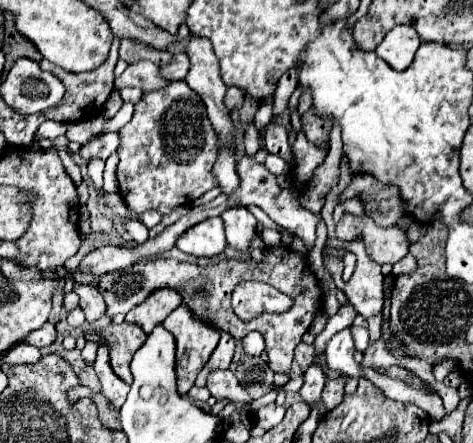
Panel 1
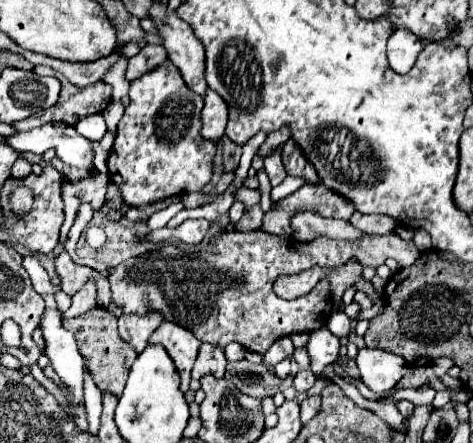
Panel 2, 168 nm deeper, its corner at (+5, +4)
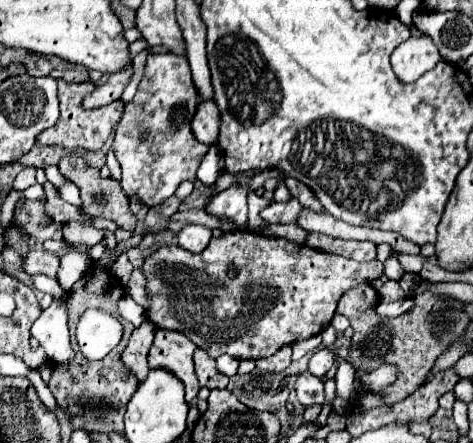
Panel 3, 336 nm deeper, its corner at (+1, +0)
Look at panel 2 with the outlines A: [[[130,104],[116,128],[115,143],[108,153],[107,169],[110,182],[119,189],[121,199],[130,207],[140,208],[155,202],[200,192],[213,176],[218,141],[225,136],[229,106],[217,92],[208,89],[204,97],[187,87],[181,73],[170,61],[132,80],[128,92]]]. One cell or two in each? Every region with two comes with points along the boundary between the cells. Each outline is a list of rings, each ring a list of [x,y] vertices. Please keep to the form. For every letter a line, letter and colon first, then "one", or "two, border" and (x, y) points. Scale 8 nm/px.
A: two, border (204, 97), (200, 113), (200, 134), (203, 138), (217, 141)

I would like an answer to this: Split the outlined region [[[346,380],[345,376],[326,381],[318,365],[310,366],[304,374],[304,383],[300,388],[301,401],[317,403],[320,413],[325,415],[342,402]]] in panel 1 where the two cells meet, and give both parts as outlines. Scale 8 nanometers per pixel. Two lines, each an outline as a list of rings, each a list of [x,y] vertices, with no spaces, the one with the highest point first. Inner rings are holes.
[[[318,365],[310,366],[304,374],[304,383],[300,388],[301,401],[306,403],[317,403],[320,413],[325,415],[325,406],[322,403],[322,392],[325,386],[326,378]]]
[[[346,376],[337,379],[329,379],[325,382],[322,392],[322,403],[325,406],[325,413],[331,412],[343,400]]]

